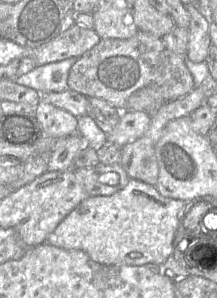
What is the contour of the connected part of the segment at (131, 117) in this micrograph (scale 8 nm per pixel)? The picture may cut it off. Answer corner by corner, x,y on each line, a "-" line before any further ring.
121,110
116,128
107,135
107,143
122,148
142,137
147,131
151,115
141,111

